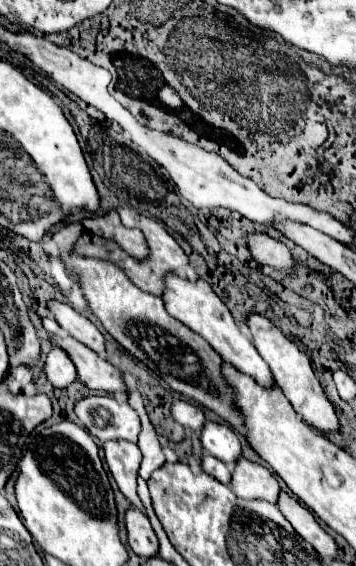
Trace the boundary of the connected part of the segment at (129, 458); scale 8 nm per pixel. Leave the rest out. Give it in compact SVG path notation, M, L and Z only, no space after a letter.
M109 440L103 444L105 458L109 464L109 470L119 486L119 490L129 498L129 502L137 508L141 508L139 496L137 496L137 470L141 464L141 450L133 442L123 440Z

